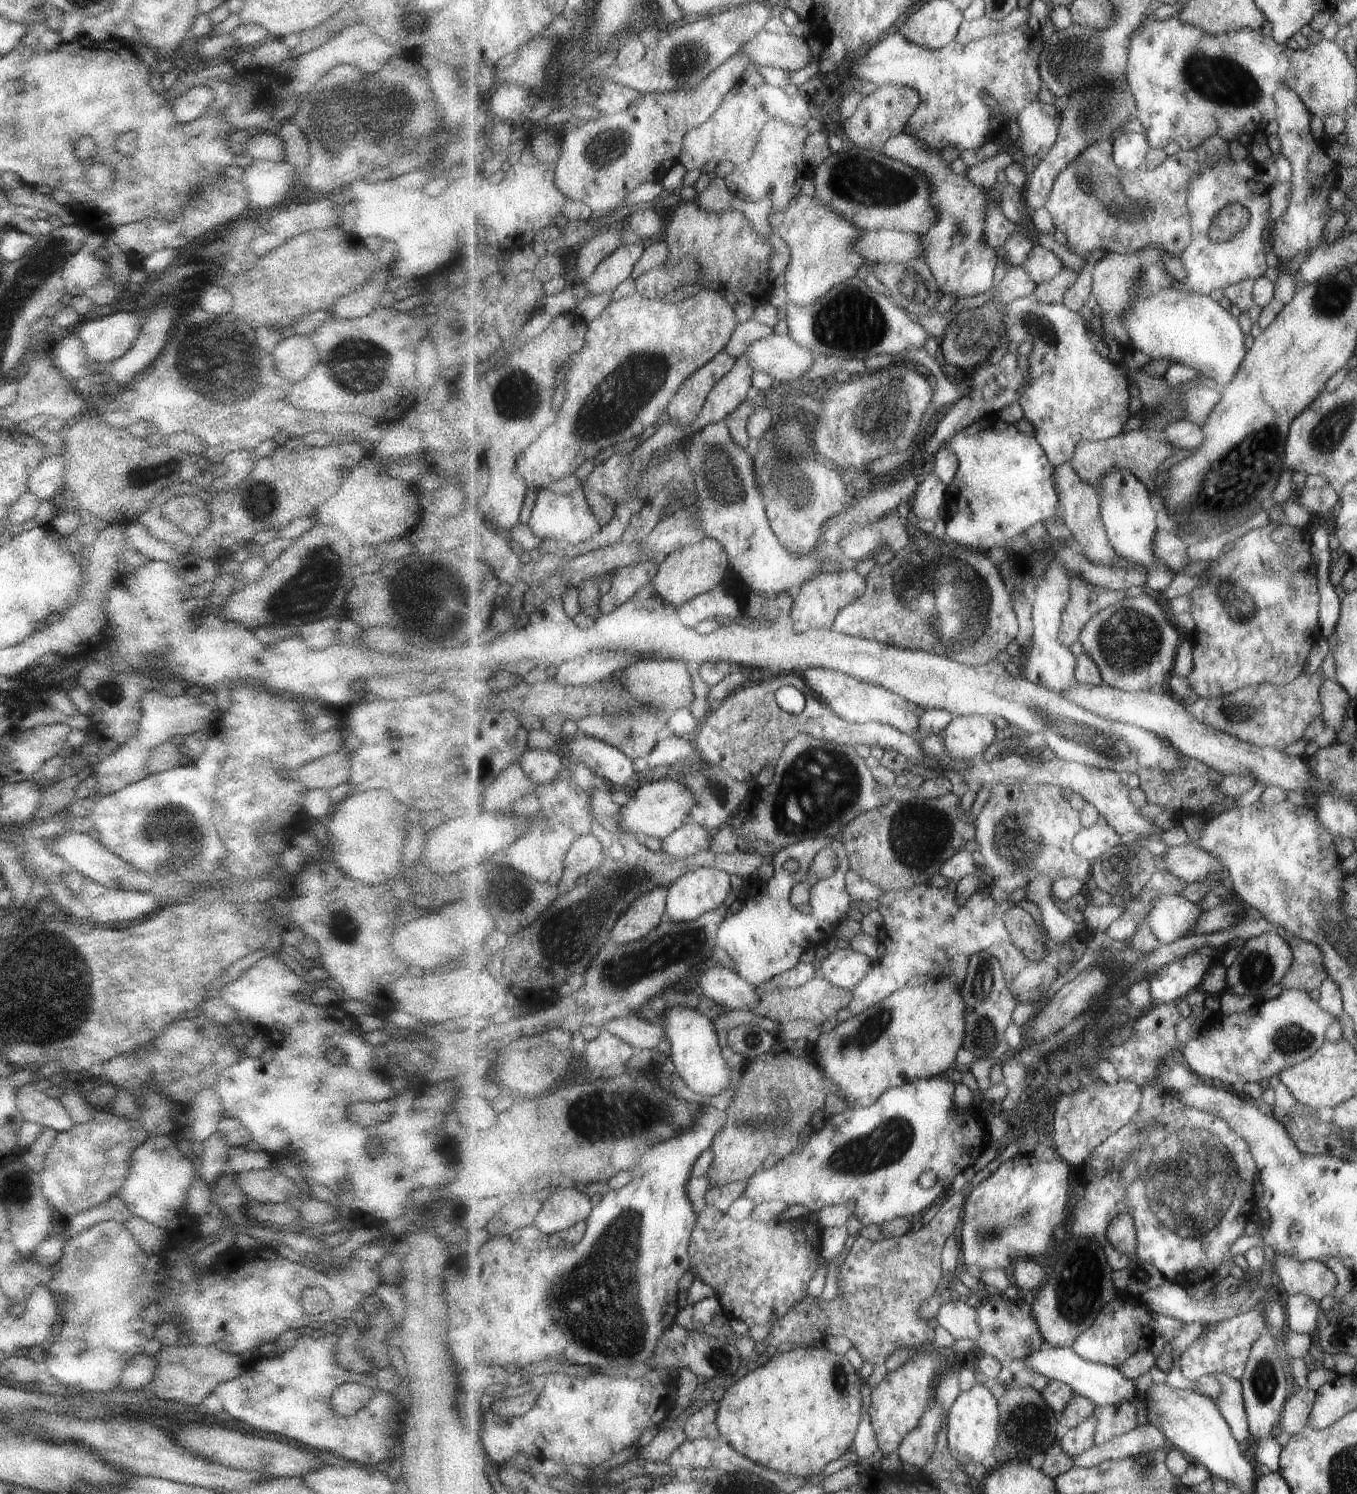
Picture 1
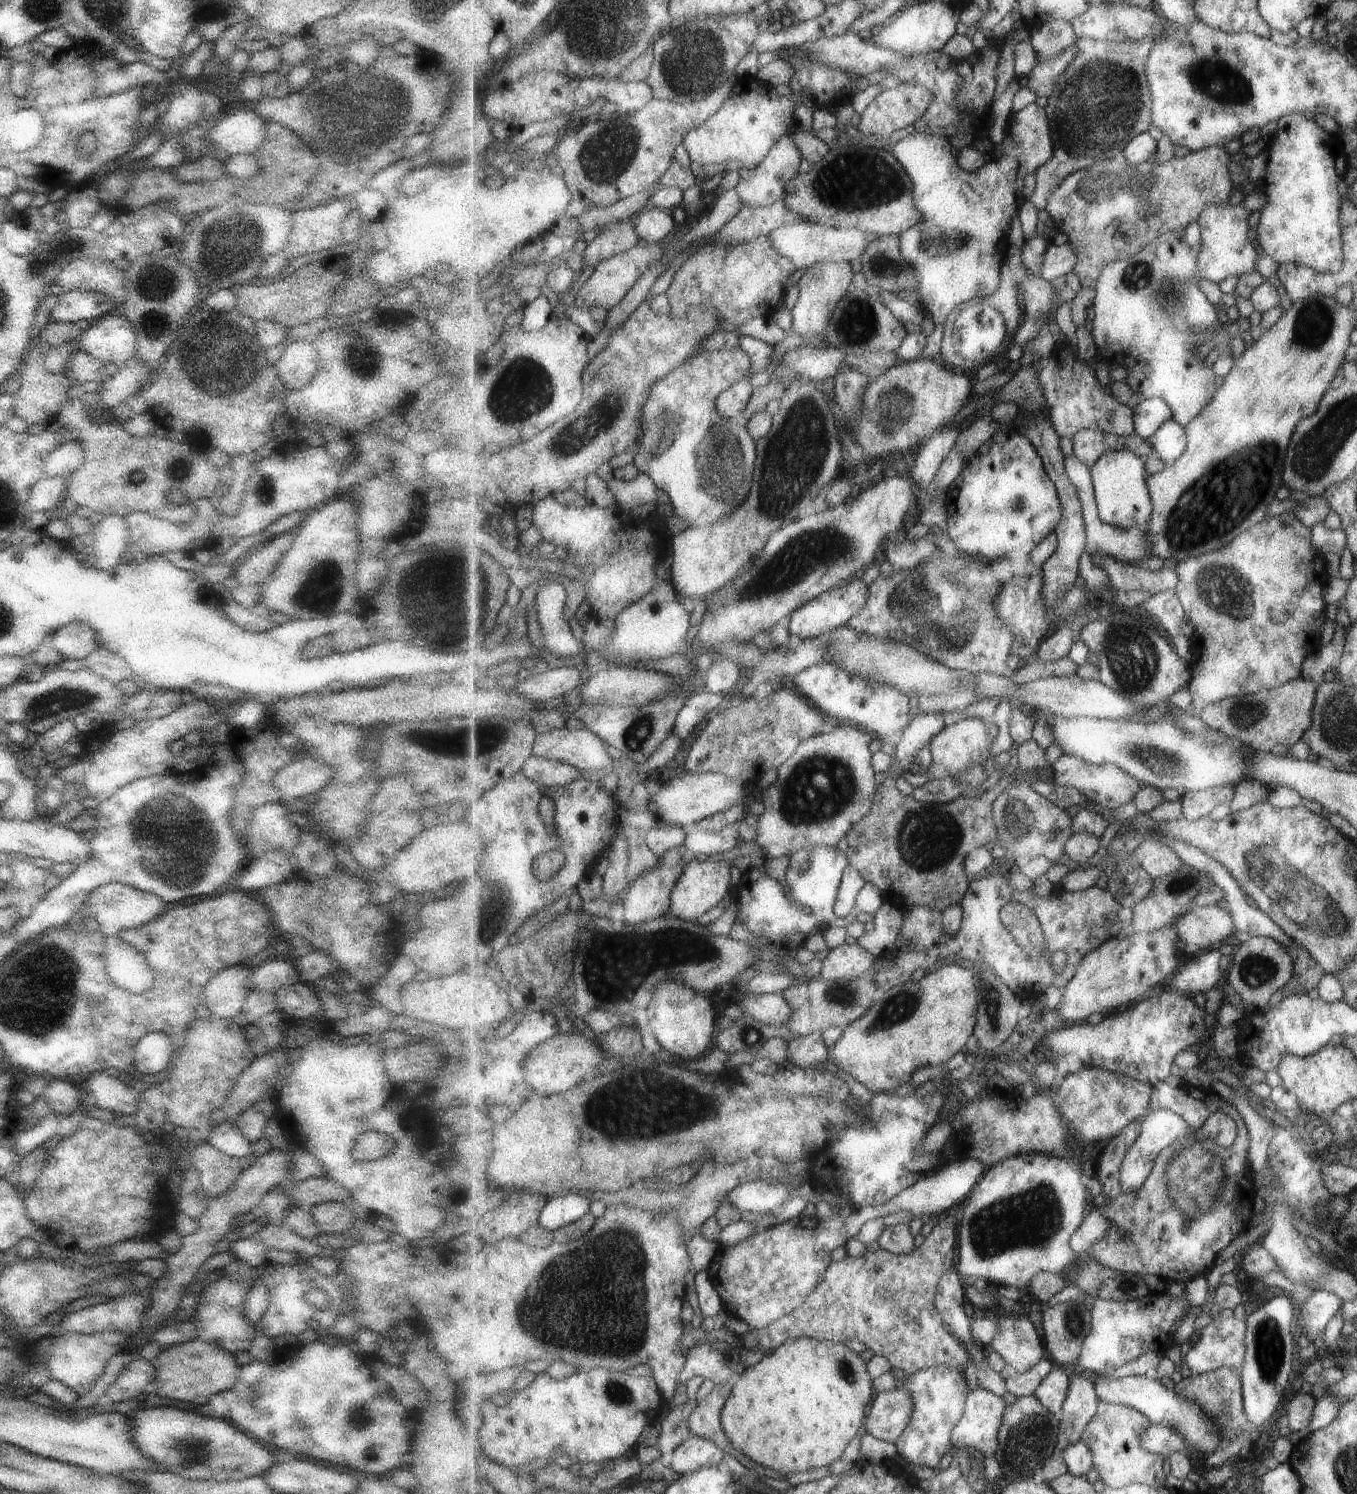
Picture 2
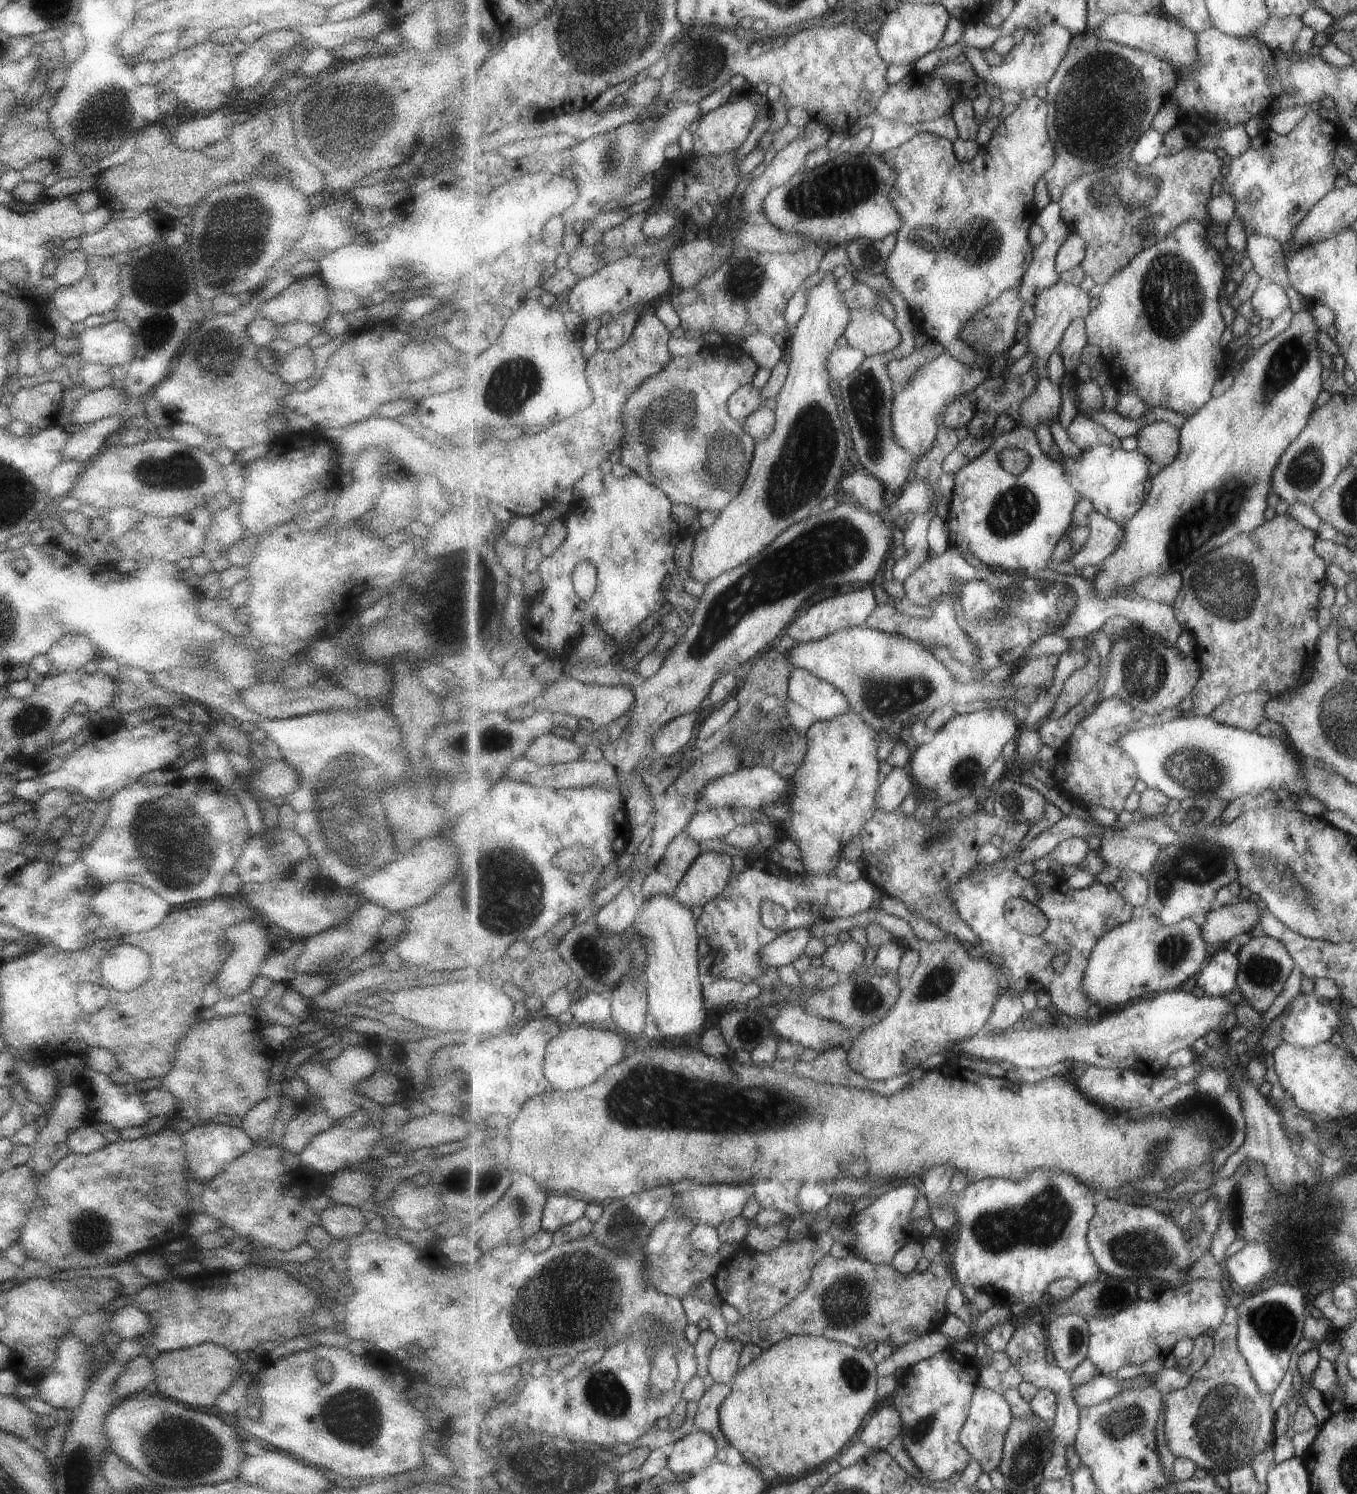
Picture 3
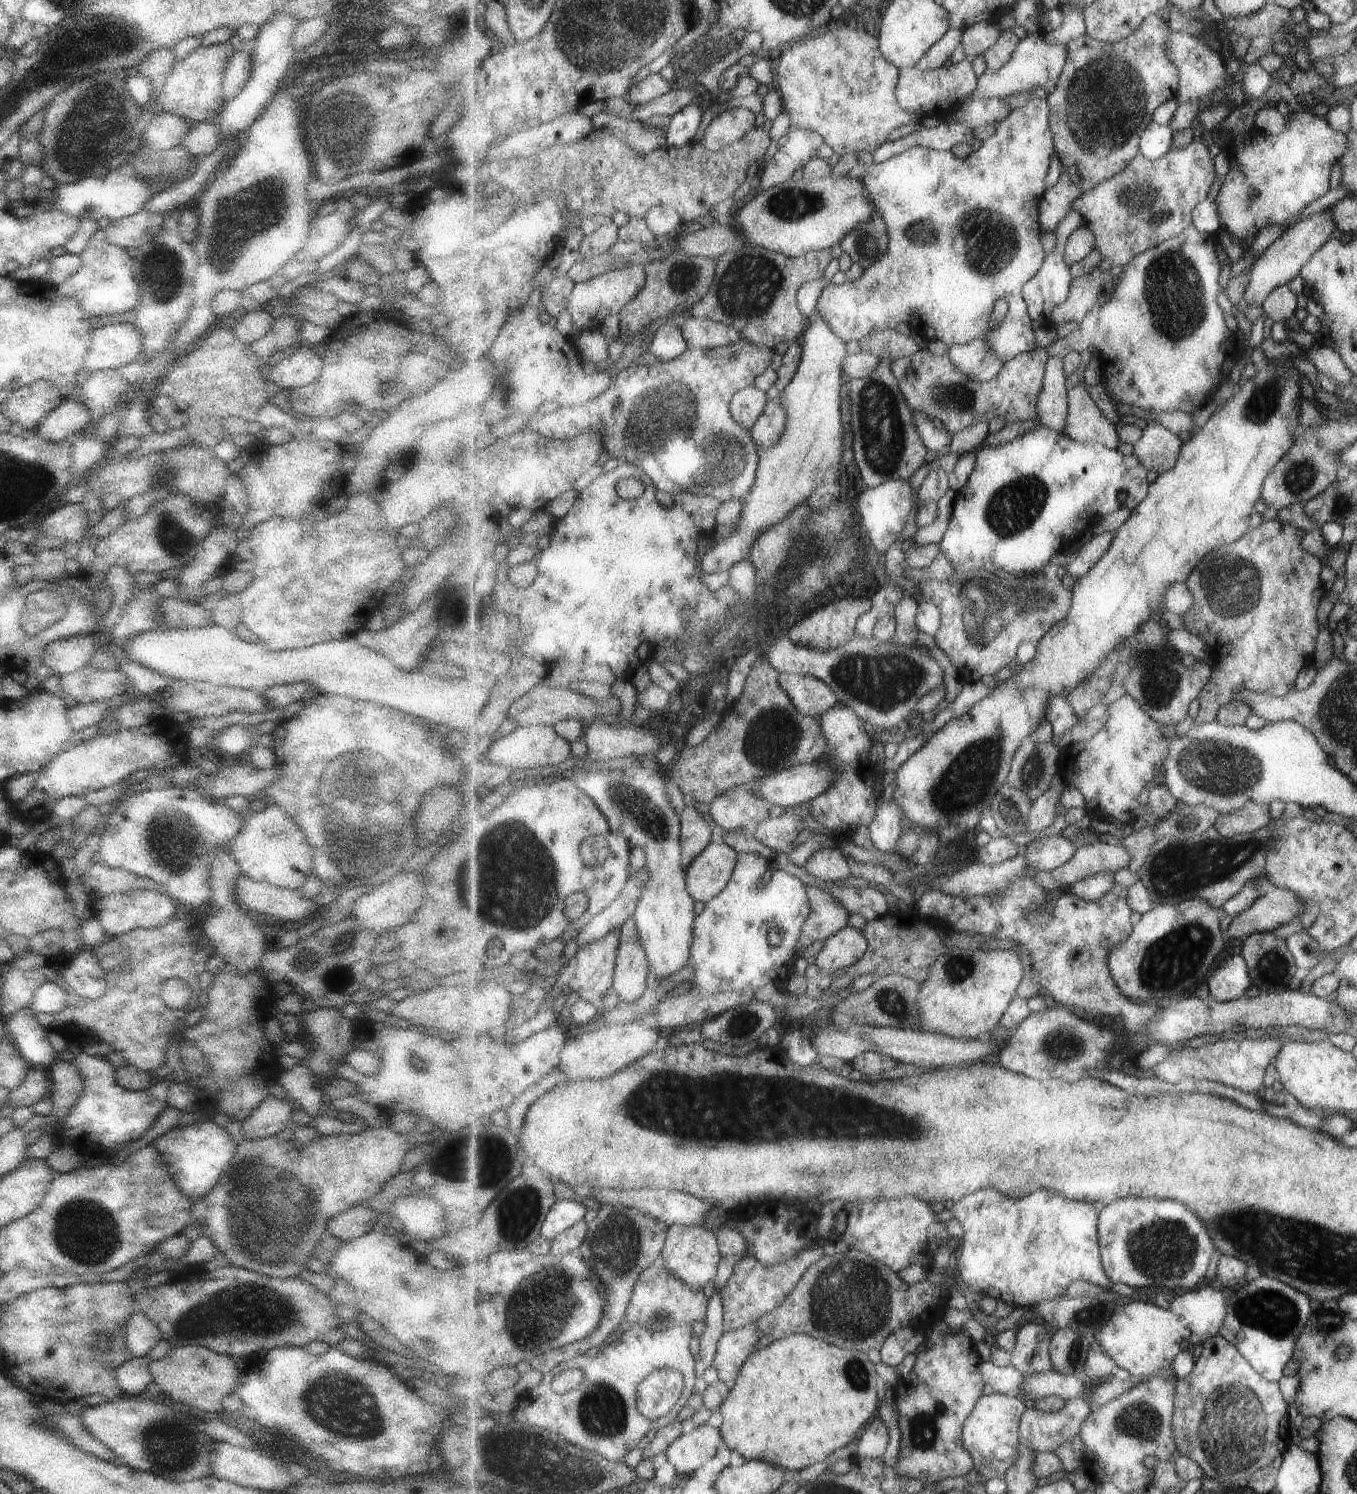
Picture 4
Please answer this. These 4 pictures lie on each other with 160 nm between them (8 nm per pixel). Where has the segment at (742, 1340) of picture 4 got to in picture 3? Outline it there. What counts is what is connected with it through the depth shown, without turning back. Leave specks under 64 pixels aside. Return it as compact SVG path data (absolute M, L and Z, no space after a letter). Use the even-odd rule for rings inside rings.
M733 1337L719 1339L708 1362L710 1376L715 1382L727 1384L733 1382L740 1370L739 1360L741 1360L743 1348L745 1343L742 1340Z

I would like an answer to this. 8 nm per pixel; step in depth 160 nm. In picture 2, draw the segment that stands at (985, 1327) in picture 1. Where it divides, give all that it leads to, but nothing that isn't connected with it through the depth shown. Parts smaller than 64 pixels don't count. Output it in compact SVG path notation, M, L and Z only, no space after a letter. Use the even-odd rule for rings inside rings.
M1025 1315L1003 1316L998 1323L998 1335L990 1346L1005 1356L1011 1371L1024 1373L1047 1358L1047 1350L1039 1332Z

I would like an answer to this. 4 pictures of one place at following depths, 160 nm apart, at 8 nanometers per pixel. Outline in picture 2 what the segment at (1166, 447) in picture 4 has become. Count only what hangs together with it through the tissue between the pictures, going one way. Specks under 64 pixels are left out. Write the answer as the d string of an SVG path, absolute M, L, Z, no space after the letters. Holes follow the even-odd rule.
M1171 418L1146 441L1152 446L1153 455L1169 466L1185 452L1188 443L1186 427Z

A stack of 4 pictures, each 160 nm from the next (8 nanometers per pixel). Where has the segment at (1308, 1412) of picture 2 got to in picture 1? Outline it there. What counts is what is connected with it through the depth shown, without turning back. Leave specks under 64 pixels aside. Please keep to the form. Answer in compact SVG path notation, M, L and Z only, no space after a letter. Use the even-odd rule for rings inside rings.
M1309 1387L1296 1388L1293 1396L1287 1399L1280 1416L1281 1431L1289 1434L1301 1432L1307 1425L1316 1401L1316 1392Z

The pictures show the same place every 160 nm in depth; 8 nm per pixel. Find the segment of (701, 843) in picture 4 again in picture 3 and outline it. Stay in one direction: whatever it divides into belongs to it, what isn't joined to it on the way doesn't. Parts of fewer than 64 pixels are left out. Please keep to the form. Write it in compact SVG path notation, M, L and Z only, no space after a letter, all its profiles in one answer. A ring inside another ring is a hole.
M683 831L675 837L675 840L671 842L665 856L661 859L659 866L647 877L645 884L643 885L643 892L646 894L644 902L652 896L665 893L669 896L674 896L677 885L684 879L687 871L693 866L693 863L699 858L702 853L700 841L690 838Z

